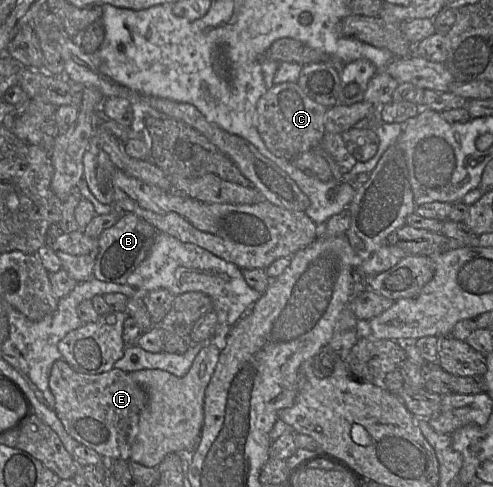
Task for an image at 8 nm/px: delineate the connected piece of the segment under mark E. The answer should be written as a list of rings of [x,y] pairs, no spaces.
[[[59,359],[52,365],[49,388],[55,398],[55,412],[73,439],[102,457],[130,460],[139,418],[148,402],[146,389],[132,379],[130,372],[113,368],[101,374],[81,374]]]

